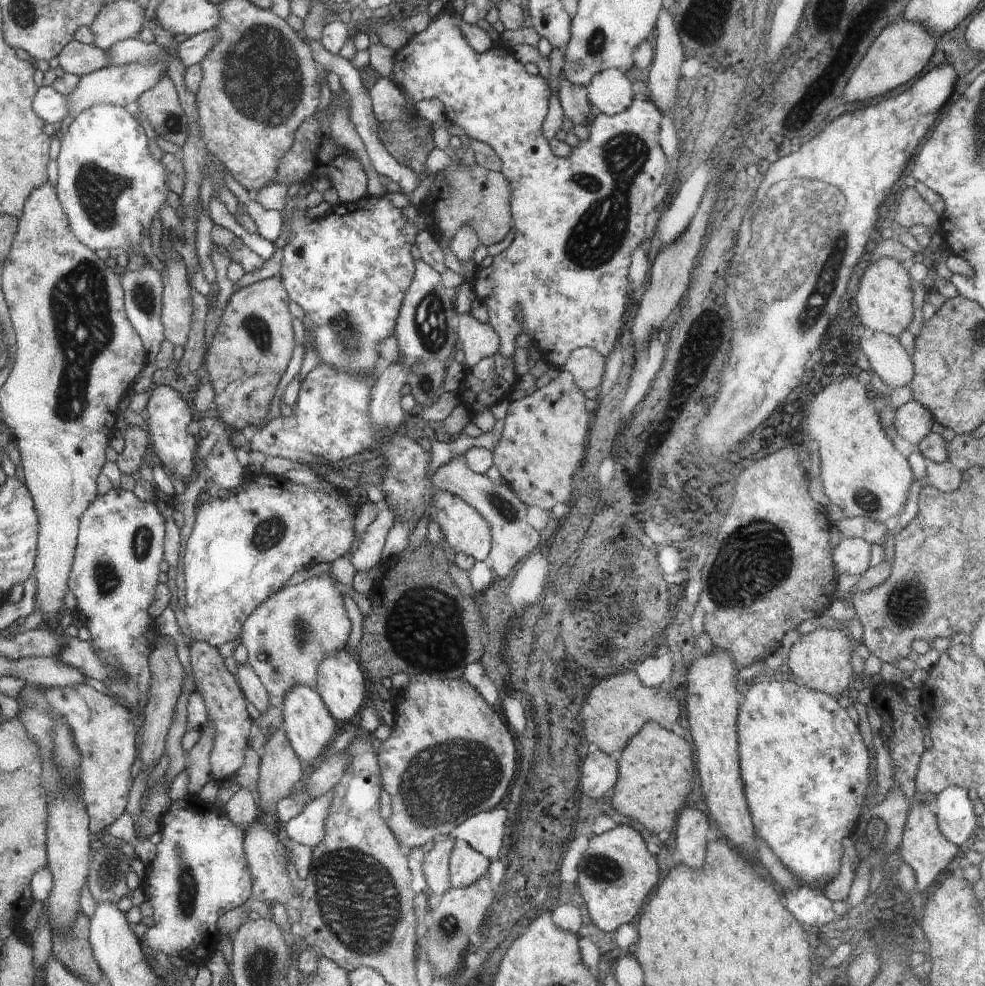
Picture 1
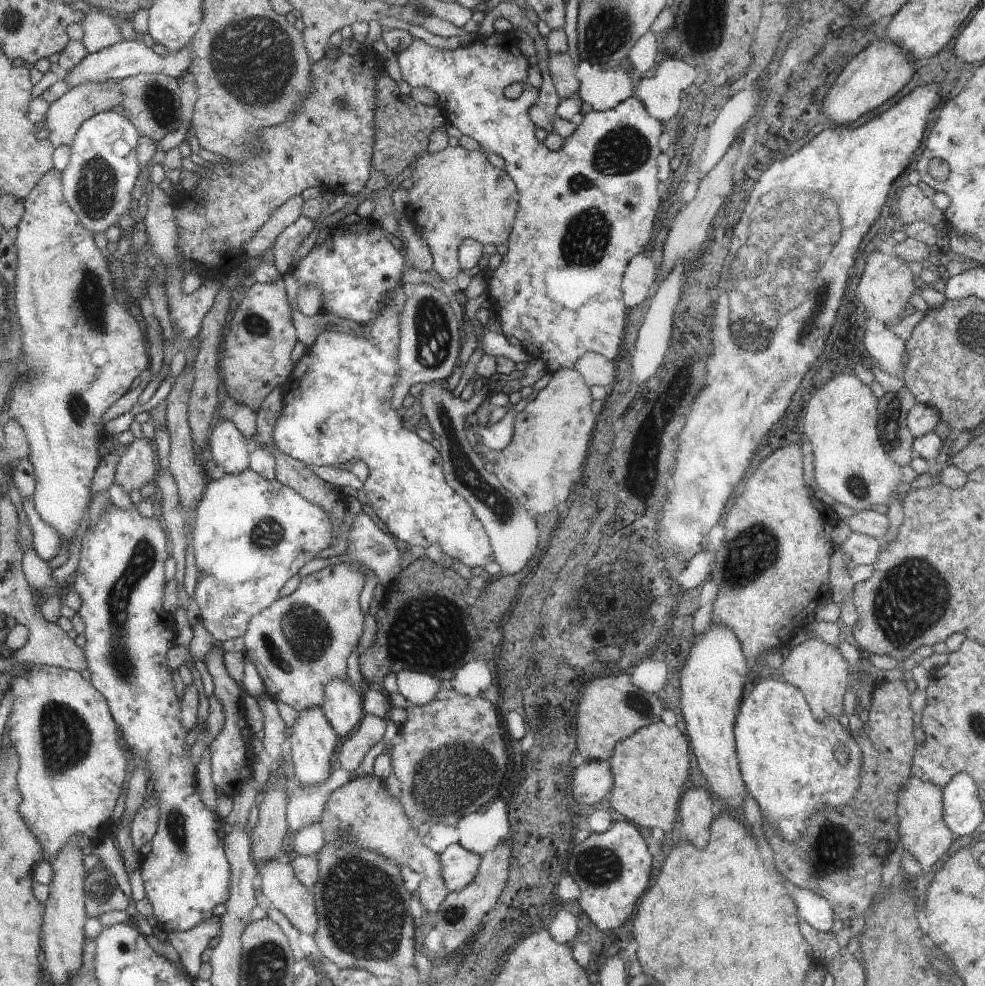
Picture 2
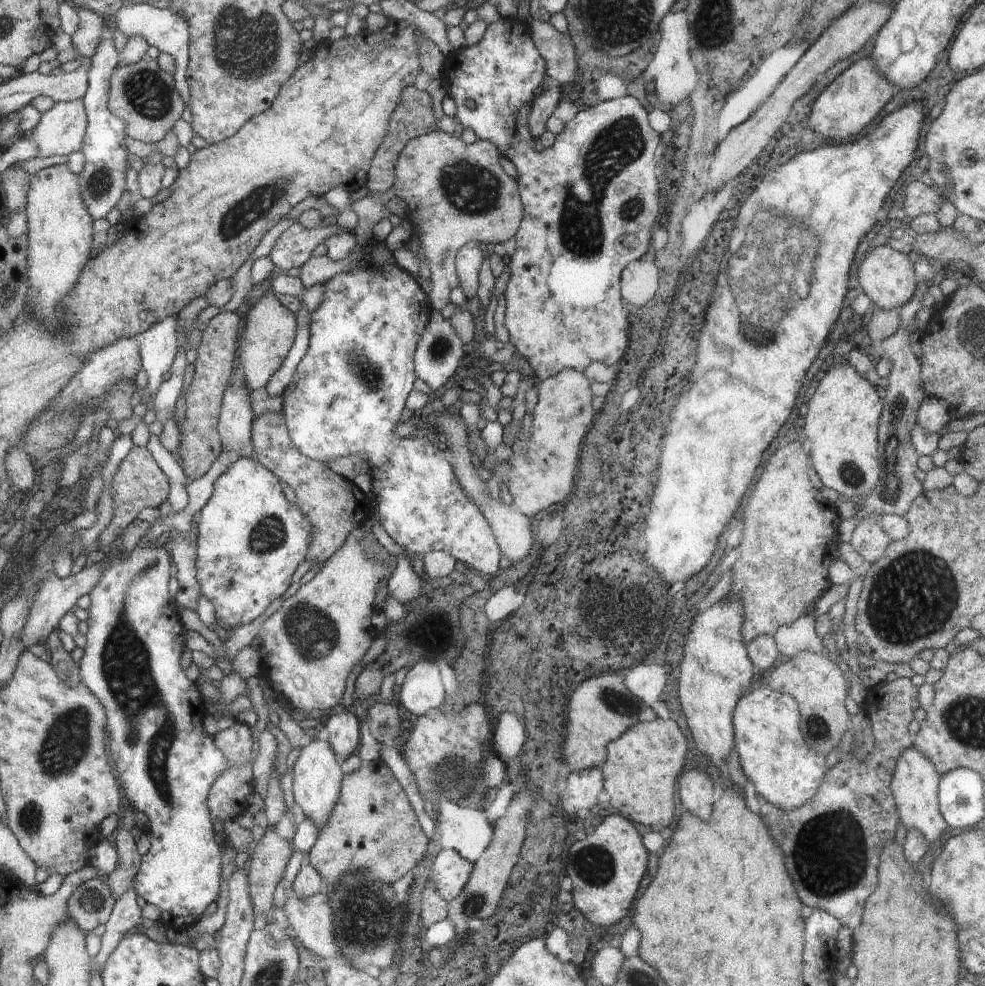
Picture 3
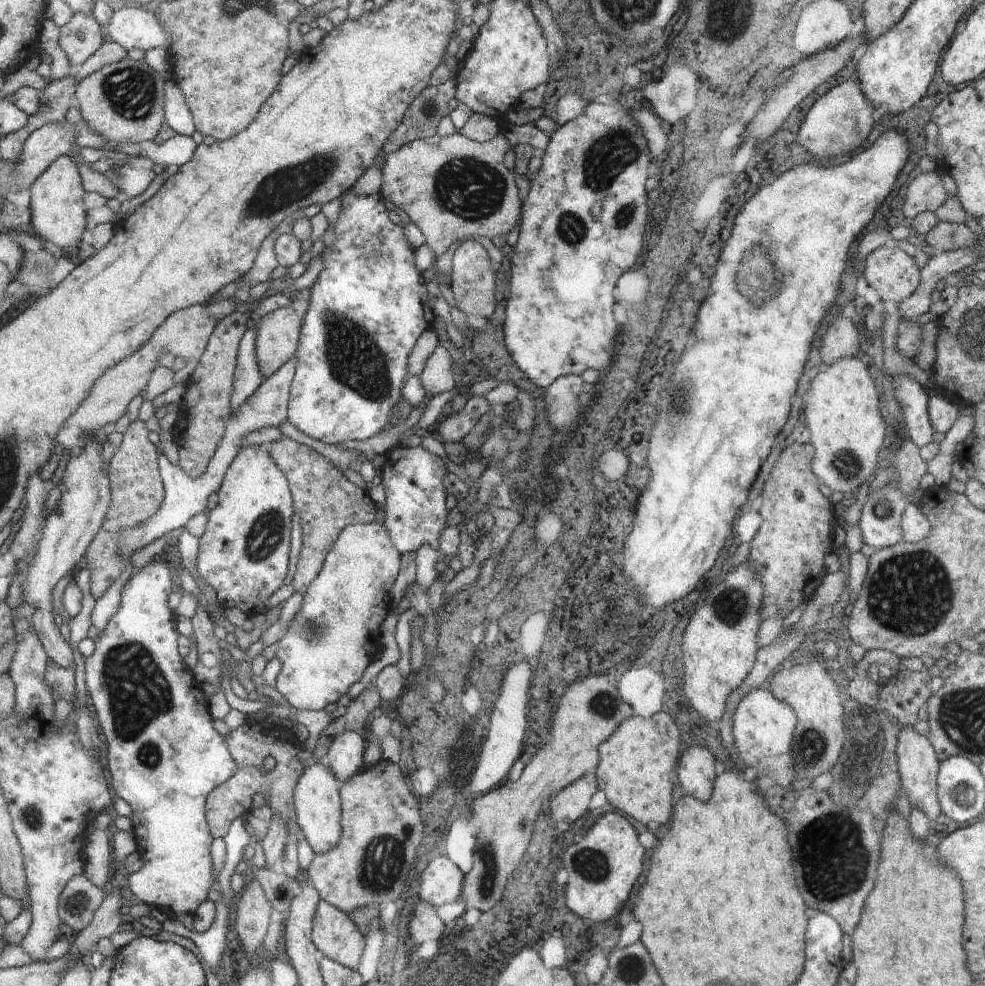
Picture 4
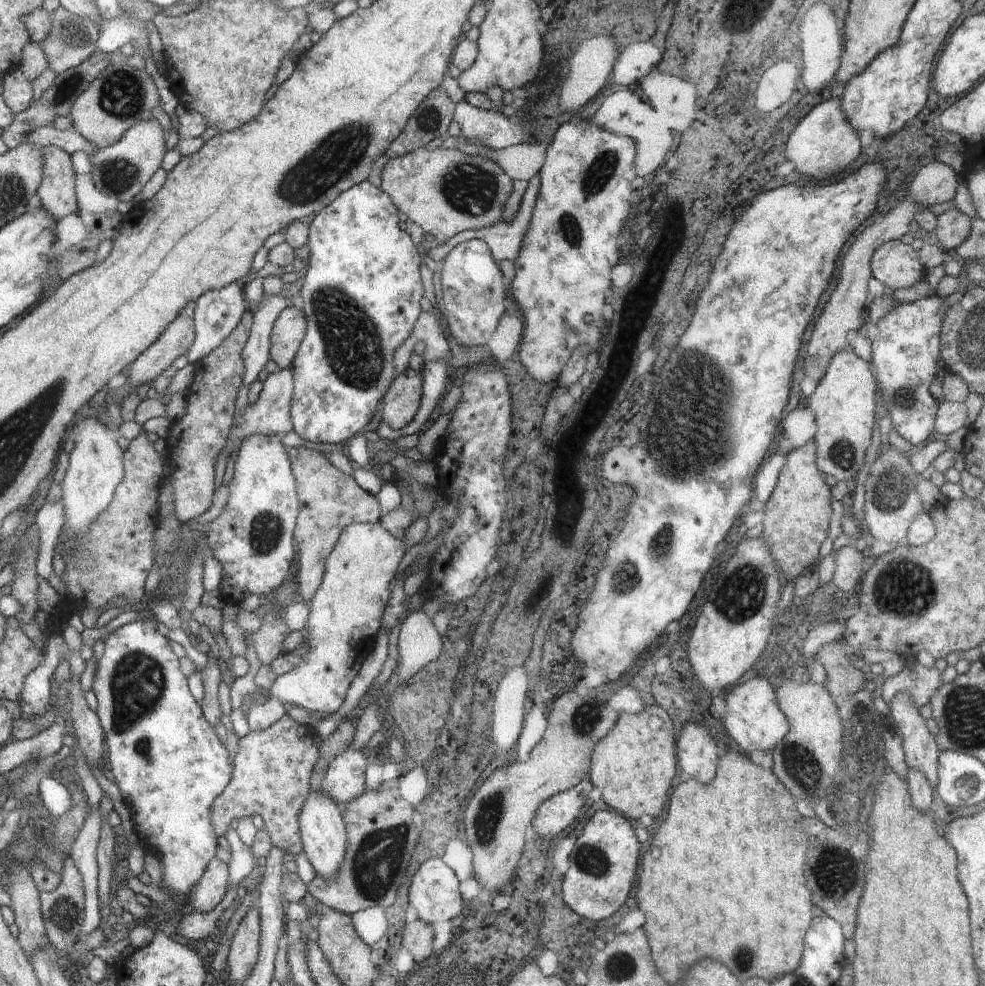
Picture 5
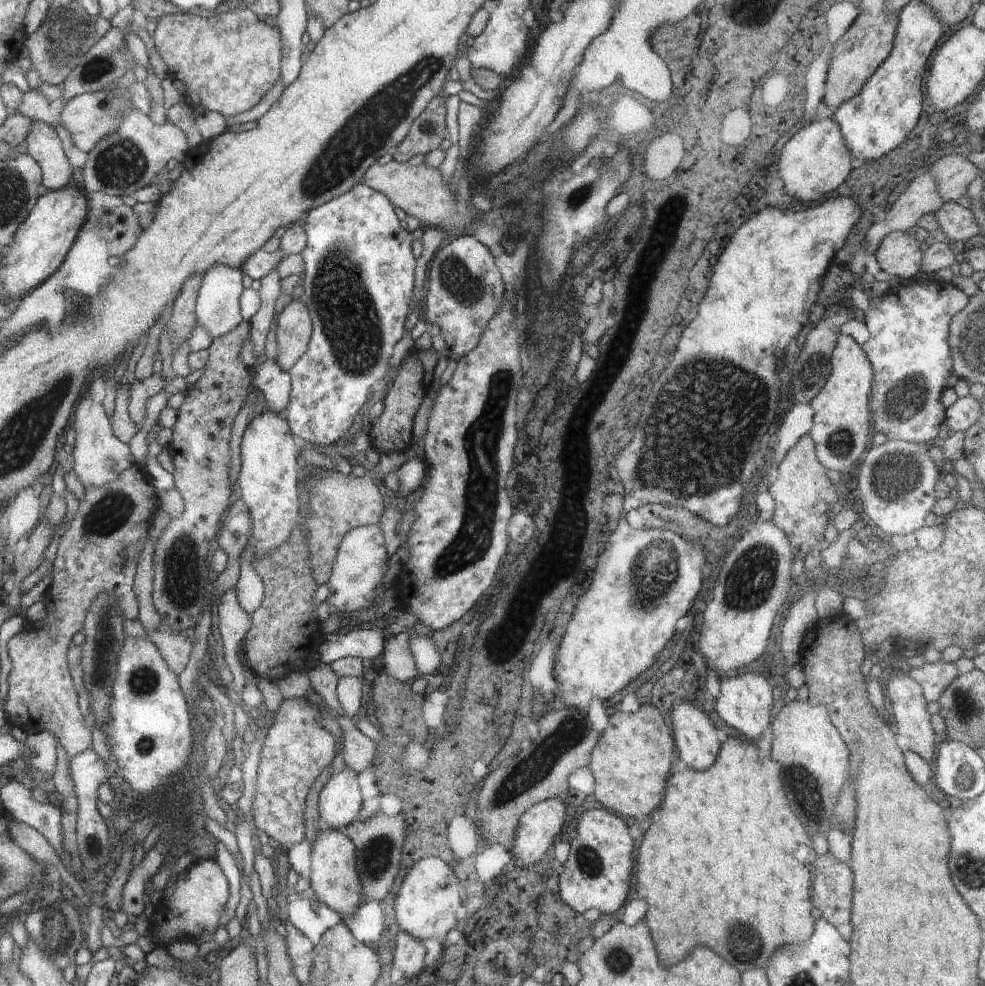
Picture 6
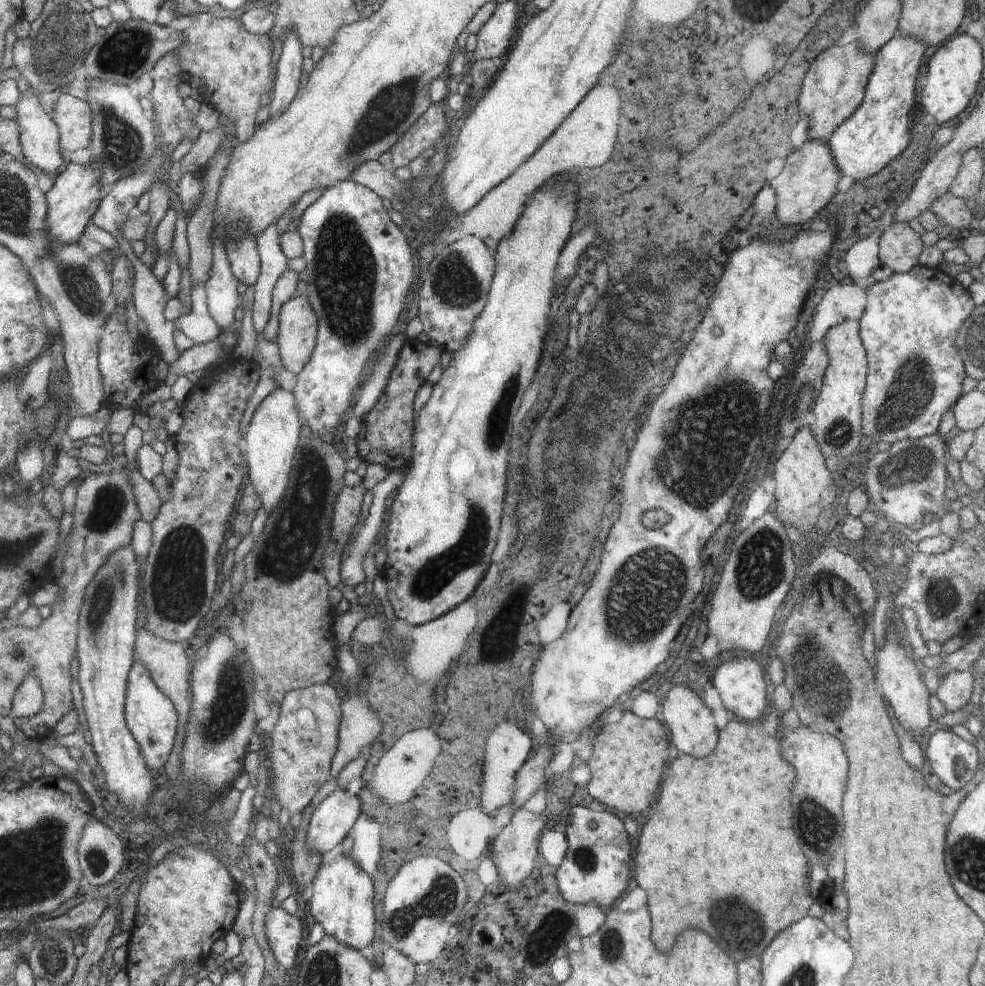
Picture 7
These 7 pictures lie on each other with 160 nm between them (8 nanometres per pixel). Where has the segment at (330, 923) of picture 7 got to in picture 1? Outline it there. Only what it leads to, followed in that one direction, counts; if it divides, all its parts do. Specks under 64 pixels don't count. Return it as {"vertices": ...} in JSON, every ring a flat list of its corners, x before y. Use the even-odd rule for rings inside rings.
{"vertices":[[296,685,292,690,289,690,282,708,284,710,282,729,300,762,310,766,320,754,325,754,336,736,334,717,329,713,318,691,312,690,306,685]]}

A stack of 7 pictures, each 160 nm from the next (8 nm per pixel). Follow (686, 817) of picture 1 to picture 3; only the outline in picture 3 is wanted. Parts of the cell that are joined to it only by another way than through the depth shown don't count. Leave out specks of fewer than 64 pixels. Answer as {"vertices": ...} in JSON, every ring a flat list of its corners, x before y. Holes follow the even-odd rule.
{"vertices":[[696,767,683,770,678,777,680,802,684,812,696,815,700,820,709,822,713,813,714,785,706,771]]}

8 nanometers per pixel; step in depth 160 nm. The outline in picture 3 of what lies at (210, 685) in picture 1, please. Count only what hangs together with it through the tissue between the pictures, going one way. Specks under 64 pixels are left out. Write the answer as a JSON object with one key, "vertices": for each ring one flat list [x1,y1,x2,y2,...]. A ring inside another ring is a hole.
{"vertices":[[237,722,234,726,221,731,216,730,213,735,216,746,229,760,229,767,222,774,219,774,212,783,207,796,207,807,212,822,218,820,218,822,224,823,226,818,236,818,246,810,246,798,254,792,252,785,252,744,254,744,255,739,251,734,251,727,245,722]]}

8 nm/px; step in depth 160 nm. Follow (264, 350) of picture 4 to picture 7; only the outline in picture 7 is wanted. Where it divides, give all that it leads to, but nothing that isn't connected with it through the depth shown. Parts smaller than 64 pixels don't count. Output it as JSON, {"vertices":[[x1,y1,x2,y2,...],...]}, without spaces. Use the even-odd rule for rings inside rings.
{"vertices":[[306,295,282,305,276,342,286,370,302,372,314,352,318,331,319,320]]}

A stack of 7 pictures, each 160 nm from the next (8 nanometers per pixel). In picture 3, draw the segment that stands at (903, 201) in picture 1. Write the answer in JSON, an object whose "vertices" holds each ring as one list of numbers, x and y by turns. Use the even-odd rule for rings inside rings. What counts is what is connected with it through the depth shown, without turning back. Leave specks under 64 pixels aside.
{"vertices":[[920,180,910,182,906,186,904,196,906,215,912,219,921,214,935,215,940,208,939,202,943,198,934,187,926,186]]}

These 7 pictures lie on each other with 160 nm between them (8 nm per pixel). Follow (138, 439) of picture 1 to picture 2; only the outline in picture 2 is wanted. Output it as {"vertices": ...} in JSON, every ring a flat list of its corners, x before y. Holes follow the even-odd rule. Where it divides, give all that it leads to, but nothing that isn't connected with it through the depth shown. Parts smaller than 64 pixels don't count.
{"vertices":[[145,438,136,439,126,448,117,464,115,483,129,495,132,490,140,491,148,484,154,485,157,474,154,447]]}

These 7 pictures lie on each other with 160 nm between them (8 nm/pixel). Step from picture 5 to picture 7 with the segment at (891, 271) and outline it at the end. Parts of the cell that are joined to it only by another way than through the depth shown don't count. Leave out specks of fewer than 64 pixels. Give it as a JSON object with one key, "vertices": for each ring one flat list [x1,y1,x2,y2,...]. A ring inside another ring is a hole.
{"vertices":[[893,222,888,230,880,235,879,257,881,264,891,268,894,273,907,273,918,265,918,257,923,249,921,235,914,231,909,223]]}

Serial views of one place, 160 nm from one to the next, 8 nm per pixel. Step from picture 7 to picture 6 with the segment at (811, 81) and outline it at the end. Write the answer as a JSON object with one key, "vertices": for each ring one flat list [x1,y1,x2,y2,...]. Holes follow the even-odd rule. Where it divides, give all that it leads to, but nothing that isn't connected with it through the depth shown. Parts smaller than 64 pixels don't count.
{"vertices":[[882,12,878,16,864,14,856,17,854,24,845,35,833,45,833,53,829,58,825,78,825,89,822,104,826,108,836,110,845,102,851,101,862,90,866,81,876,72,876,69,888,58,892,50,897,16,899,13,887,15]]}

